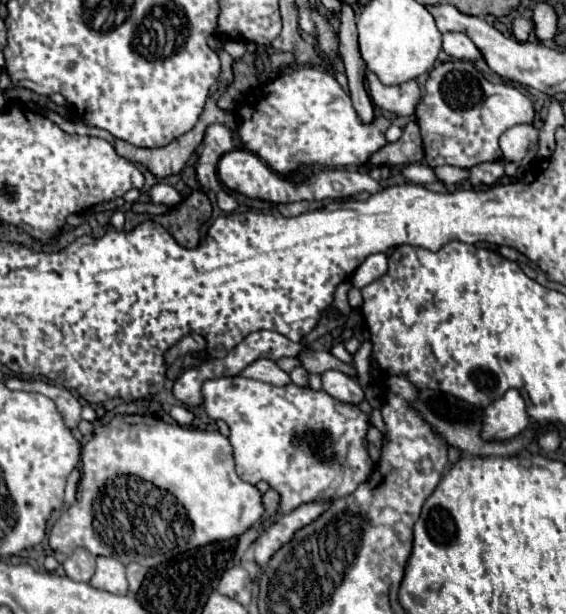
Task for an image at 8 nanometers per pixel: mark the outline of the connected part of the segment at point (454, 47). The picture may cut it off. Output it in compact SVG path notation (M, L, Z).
M443 33L443 51L453 59L463 59L463 61L475 61L481 57L479 49L463 33Z

